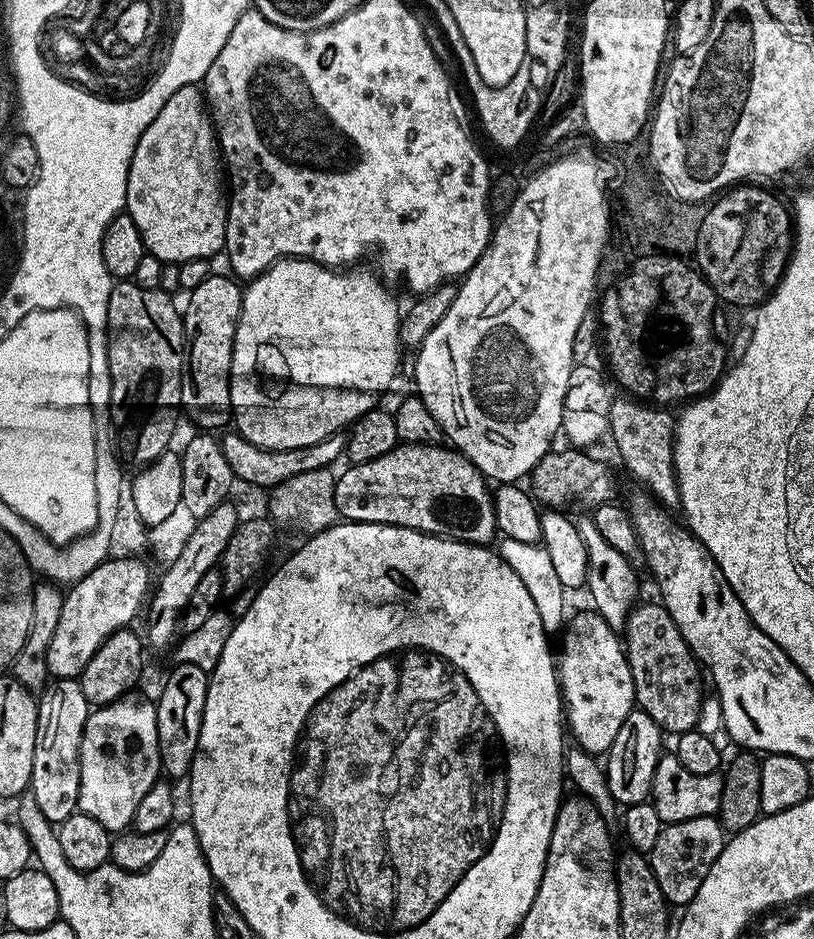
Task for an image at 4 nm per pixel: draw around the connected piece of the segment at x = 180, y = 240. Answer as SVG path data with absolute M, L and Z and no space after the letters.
M195 84L182 86L182 90L174 90L170 98L166 98L166 106L158 110L154 122L146 126L146 130L138 138L138 146L132 155L130 170L128 171L128 181L126 182L126 198L124 199L126 212L134 220L134 225L138 228L145 249L151 255L158 257L164 264L185 264L187 260L208 260L215 252L224 252L224 231L228 221L228 200L226 199L226 176L222 171L222 153L216 139L216 129L212 127L212 118L208 111L207 103L204 99L203 91Z

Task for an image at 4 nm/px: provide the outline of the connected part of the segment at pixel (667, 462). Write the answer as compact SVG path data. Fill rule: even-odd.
M632 402L636 404L620 404L617 403L613 407L610 414L610 440L613 440L616 443L616 452L620 455L620 460L624 463L624 468L637 480L639 487L647 491L648 495L656 501L657 504L664 505L665 508L669 510L676 510L680 508L680 491L678 490L678 478L676 477L676 467L674 466L674 416L671 416L670 413L664 412L668 410L661 410L656 406L649 406L644 402Z

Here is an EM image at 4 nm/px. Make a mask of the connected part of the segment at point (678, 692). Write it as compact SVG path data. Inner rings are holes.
M637 603L628 615L622 643L624 655L628 657L630 678L634 678L635 707L650 714L661 733L693 731L699 725L696 723L700 720L700 703L704 700L704 688L700 685L702 668L663 604Z

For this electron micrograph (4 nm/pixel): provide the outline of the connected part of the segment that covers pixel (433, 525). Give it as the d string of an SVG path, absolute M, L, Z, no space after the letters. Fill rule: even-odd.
M399 443L394 450L390 450L390 454L382 454L382 458L374 458L374 462L352 464L344 473L340 472L336 476L334 502L337 503L339 515L354 524L397 524L399 528L443 536L445 540L488 546L498 536L492 494L493 489L485 476L455 448L443 443Z

